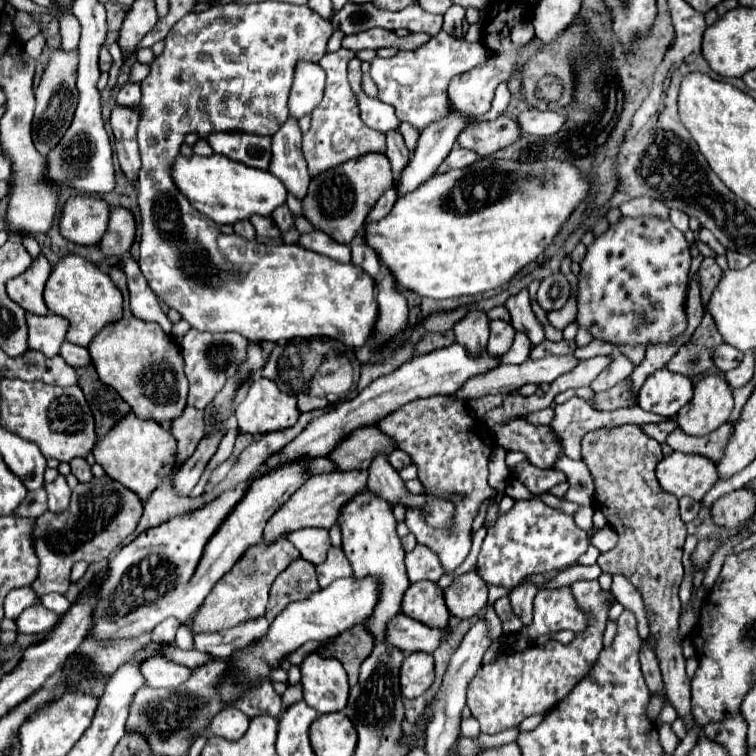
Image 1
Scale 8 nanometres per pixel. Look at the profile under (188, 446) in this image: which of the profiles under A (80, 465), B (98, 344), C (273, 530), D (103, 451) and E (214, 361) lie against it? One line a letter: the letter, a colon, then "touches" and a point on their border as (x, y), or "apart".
A: apart
B: touches (179, 415)
C: apart
D: touches (175, 448)
E: touches (195, 406)

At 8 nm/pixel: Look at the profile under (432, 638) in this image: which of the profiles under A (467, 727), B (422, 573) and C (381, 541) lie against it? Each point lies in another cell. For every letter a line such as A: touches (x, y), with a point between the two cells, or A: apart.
A: apart
B: apart
C: touches (388, 626)

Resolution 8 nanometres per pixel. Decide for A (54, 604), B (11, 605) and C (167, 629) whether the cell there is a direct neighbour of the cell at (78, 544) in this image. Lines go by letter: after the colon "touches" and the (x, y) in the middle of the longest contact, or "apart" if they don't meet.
A: touches (52, 592)
B: touches (34, 592)
C: apart

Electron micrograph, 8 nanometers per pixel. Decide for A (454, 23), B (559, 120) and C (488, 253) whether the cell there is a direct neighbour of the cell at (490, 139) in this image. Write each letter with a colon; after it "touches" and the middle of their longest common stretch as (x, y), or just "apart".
A: apart
B: touches (520, 127)
C: touches (485, 156)

